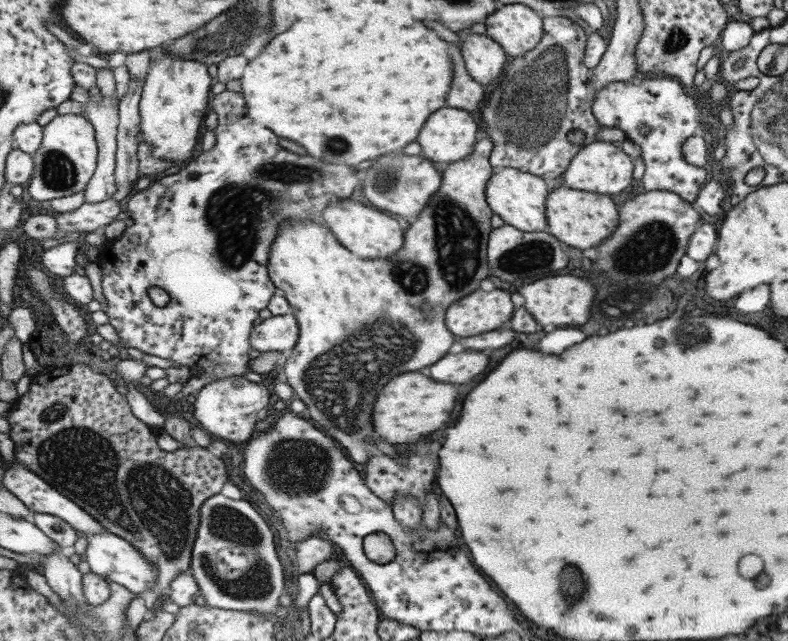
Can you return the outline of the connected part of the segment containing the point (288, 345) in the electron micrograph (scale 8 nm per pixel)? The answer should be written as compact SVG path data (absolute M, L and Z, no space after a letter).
M293 312L285 316L269 317L251 333L250 343L260 352L285 352L295 348L300 337L300 326Z

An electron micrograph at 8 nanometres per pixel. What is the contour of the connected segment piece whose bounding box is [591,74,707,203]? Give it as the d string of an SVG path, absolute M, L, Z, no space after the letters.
M640 74L633 81L609 82L594 94L591 112L604 126L622 128L627 138L641 146L646 165L641 179L644 189L674 191L691 203L707 178L704 169L687 163L682 154L686 138L693 137L699 126L697 98L687 96L671 77Z

